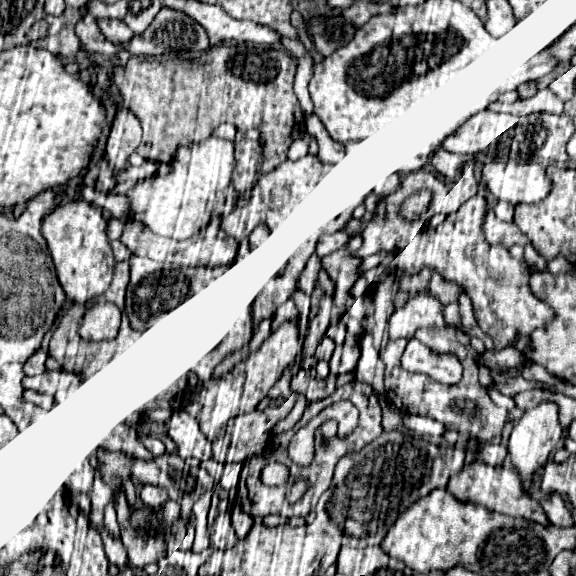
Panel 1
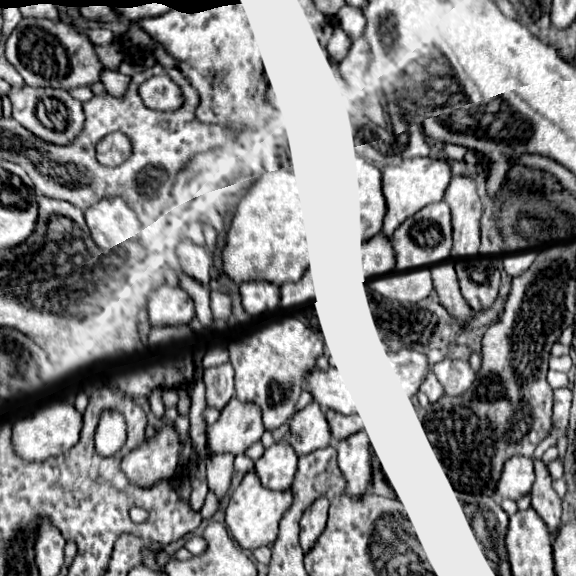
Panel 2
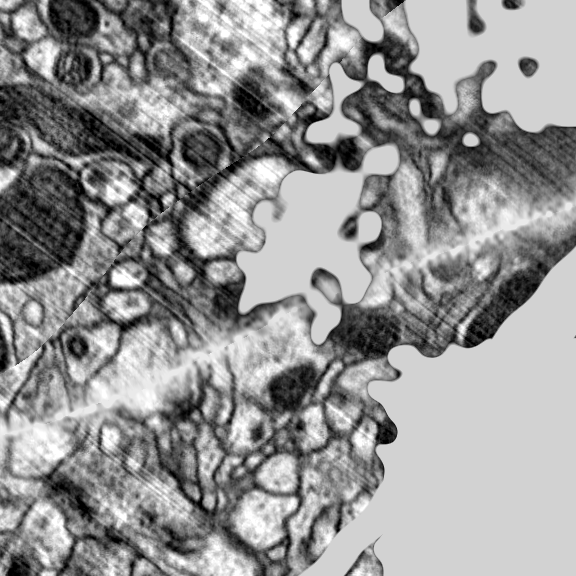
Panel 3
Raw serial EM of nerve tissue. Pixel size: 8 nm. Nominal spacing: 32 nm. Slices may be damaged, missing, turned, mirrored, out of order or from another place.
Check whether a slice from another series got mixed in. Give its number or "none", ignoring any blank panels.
1

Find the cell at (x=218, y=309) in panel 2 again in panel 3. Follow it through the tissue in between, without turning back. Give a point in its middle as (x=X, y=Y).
(x=185, y=274)

